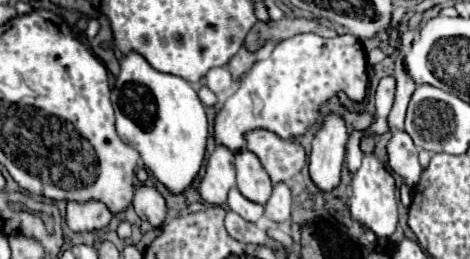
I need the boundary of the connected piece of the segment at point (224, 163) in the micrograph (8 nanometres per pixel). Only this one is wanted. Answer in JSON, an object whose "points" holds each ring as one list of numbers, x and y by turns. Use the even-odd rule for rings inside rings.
{"points":[[216,146,208,158,206,174,200,182,200,194,206,204,226,204,226,196,236,186,236,168,232,162,234,154,226,146]]}

